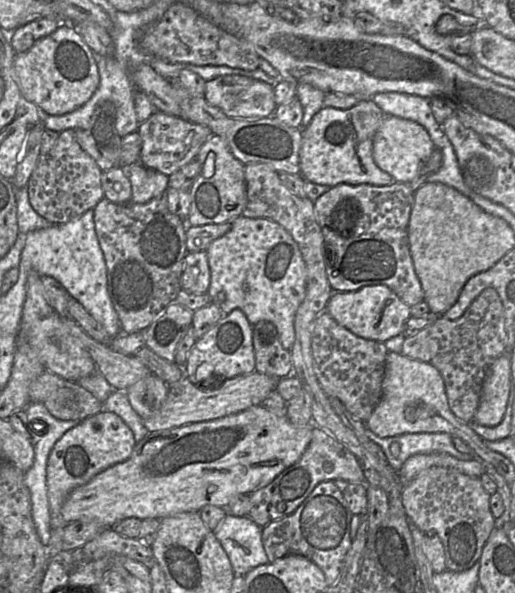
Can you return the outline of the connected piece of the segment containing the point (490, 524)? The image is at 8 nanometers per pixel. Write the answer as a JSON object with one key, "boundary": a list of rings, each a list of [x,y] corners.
{"boundary":[[[430,467],[420,472],[402,489],[402,503],[411,525],[423,533],[435,532],[444,547],[446,568],[464,571],[480,558],[497,519],[491,513],[490,494],[477,477],[454,468]]]}

